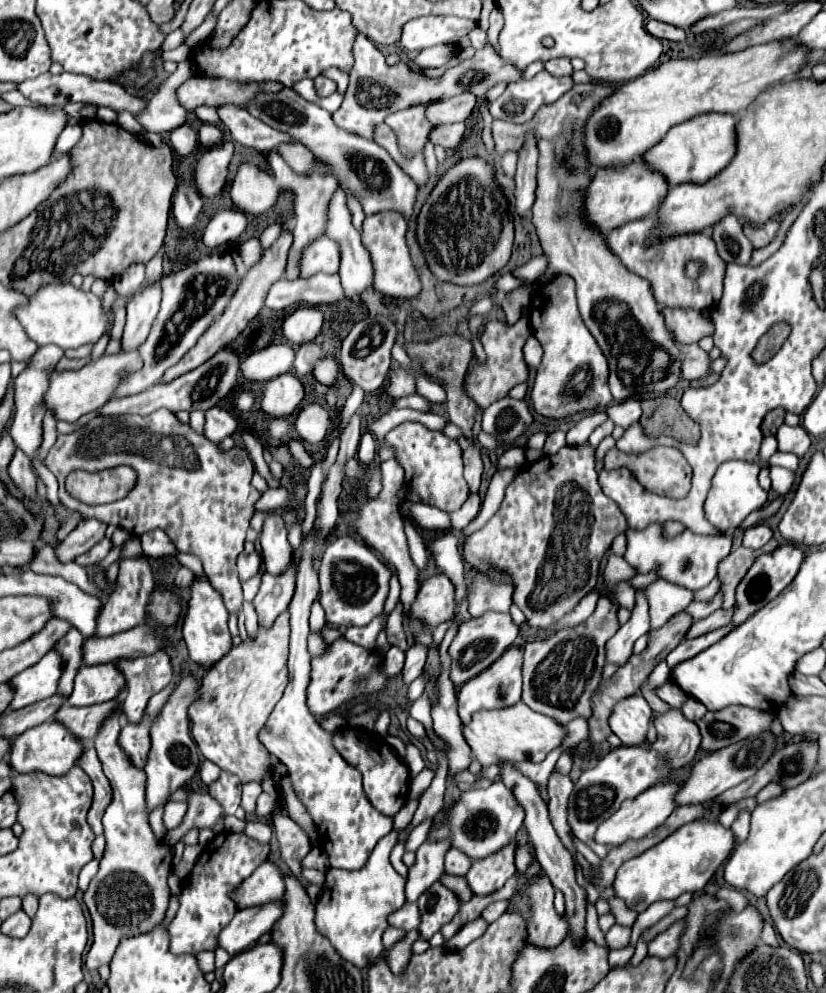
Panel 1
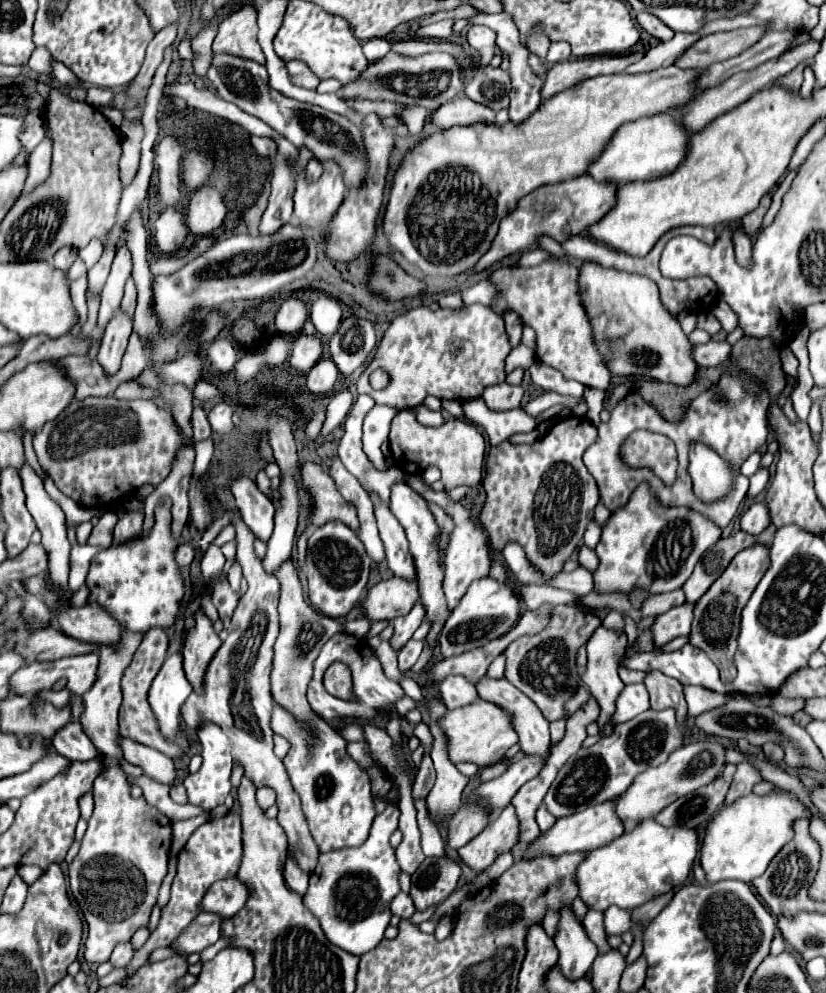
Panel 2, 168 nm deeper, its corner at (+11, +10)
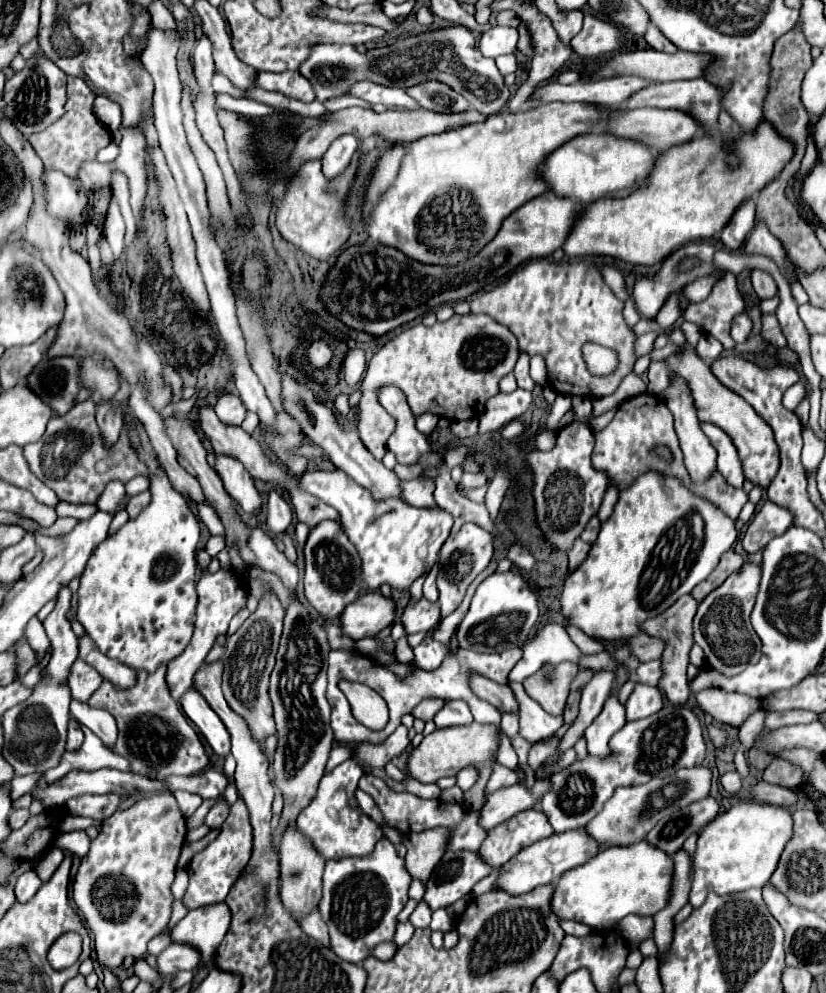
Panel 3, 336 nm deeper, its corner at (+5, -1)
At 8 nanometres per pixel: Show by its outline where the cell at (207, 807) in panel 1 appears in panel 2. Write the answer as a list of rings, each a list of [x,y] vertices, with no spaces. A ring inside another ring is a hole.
[[[121,738],[119,742],[121,750],[123,750],[123,758],[139,768],[143,768],[145,774],[149,774],[151,778],[155,778],[157,782],[163,784],[173,784],[175,780],[175,766],[173,760],[153,748],[147,748],[143,744],[137,744],[133,740]]]

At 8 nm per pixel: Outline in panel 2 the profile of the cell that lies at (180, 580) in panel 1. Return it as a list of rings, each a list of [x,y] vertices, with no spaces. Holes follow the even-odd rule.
[[[185,542],[179,546],[179,552],[177,552],[177,560],[179,560],[179,566],[189,566],[195,558],[195,546],[191,542]]]

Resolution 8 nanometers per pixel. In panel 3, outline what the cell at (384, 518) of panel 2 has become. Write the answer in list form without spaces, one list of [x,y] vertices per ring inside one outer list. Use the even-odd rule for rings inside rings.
[[[425,597],[409,599],[409,603],[401,615],[401,623],[403,623],[407,635],[427,633],[437,621],[439,621],[439,607],[437,607],[437,603],[427,601]]]

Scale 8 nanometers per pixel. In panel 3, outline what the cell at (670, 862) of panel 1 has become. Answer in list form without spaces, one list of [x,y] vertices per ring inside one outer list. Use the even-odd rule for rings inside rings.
[[[639,841],[633,847],[607,847],[597,857],[587,861],[581,867],[567,871],[555,887],[551,907],[559,915],[559,919],[573,919],[581,921],[593,929],[609,929],[617,921],[627,915],[655,915],[657,911],[665,909],[669,903],[669,895],[673,893],[673,859],[665,855],[665,851],[653,847],[651,843]]]

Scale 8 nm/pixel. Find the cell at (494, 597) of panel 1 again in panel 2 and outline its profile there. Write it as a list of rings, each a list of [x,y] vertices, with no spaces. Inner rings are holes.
[[[405,472],[405,482],[415,490],[419,492],[425,500],[431,500],[435,504],[439,504],[455,522],[455,528],[453,532],[449,534],[449,544],[445,548],[445,554],[443,554],[443,572],[445,572],[445,578],[443,578],[443,592],[445,592],[445,598],[447,598],[447,608],[453,610],[459,600],[463,598],[463,594],[467,592],[467,586],[477,580],[477,578],[483,578],[483,576],[489,576],[489,564],[491,564],[491,558],[489,558],[489,544],[487,544],[487,534],[483,530],[483,526],[473,518],[471,512],[467,512],[459,502],[451,502],[447,498],[445,492],[435,492],[425,480],[421,474],[409,474]]]

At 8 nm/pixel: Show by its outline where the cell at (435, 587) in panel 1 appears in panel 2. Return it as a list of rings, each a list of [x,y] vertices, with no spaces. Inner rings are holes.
[[[403,578],[381,580],[367,590],[363,602],[363,614],[367,620],[393,620],[409,612],[415,604],[419,592],[417,582],[407,582]]]

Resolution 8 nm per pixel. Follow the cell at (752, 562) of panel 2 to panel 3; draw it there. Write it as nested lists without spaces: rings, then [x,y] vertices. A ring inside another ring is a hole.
[[[743,563],[739,571],[727,577],[727,581],[711,591],[697,609],[693,621],[695,643],[703,649],[707,665],[721,671],[723,675],[739,675],[749,665],[755,665],[761,657],[761,641],[751,627],[751,611],[759,591],[761,567],[755,563]]]

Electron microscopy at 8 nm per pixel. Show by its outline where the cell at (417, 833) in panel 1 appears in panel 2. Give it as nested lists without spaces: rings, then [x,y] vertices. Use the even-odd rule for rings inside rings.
[[[429,752],[423,754],[423,760],[417,768],[417,776],[415,776],[415,784],[413,784],[413,798],[425,798],[435,782],[435,770],[433,770],[433,762]]]

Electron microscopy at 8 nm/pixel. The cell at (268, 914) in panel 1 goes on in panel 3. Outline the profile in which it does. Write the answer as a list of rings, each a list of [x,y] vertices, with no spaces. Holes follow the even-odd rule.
[[[173,943],[157,957],[161,975],[175,975],[175,971],[195,971],[197,969],[197,951],[193,947],[177,947]]]

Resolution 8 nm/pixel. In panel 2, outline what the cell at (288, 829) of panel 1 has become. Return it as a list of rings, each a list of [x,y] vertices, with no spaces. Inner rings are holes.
[[[287,858],[287,864],[285,864],[285,882],[287,882],[287,886],[293,892],[303,896],[305,890],[307,890],[307,880],[309,880],[309,876],[299,872],[299,868],[295,868],[295,860]]]

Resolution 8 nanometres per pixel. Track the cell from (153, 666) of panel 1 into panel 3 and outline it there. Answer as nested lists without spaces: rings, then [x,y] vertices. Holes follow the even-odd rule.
[[[161,665],[157,671],[137,671],[137,683],[129,689],[117,689],[109,681],[103,681],[89,699],[89,705],[105,709],[115,717],[119,727],[115,751],[129,759],[135,773],[153,779],[165,779],[167,775],[197,775],[207,767],[209,759],[199,735],[169,695],[165,669],[167,667]]]

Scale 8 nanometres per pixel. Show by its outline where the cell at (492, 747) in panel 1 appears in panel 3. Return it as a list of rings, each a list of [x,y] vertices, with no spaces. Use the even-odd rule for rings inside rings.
[[[471,723],[471,725],[449,727],[449,729],[447,727],[437,729],[435,733],[427,735],[419,747],[413,749],[413,753],[409,757],[409,775],[413,779],[419,779],[421,783],[435,783],[441,777],[457,775],[465,767],[475,767],[479,771],[479,779],[477,779],[475,787],[465,793],[465,803],[471,809],[481,809],[483,807],[483,789],[497,763],[499,745],[501,745],[501,727]]]

